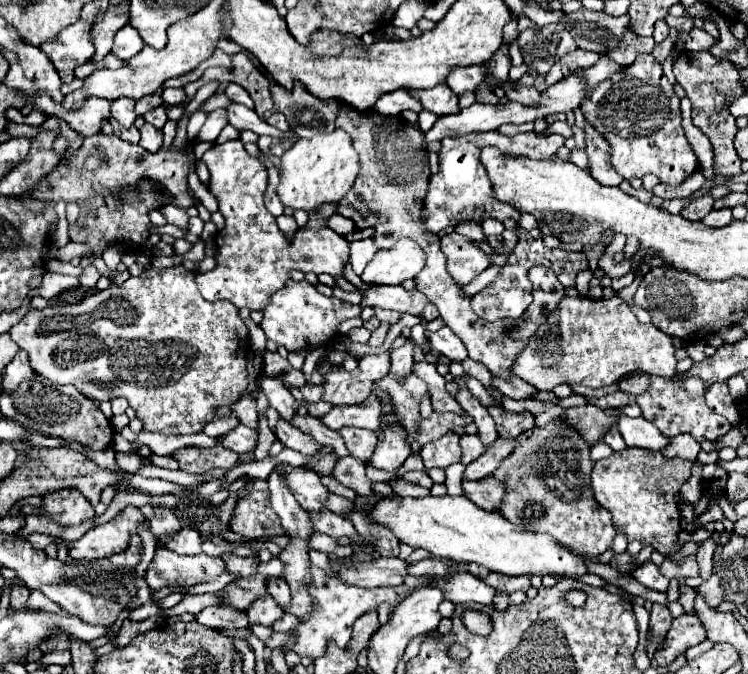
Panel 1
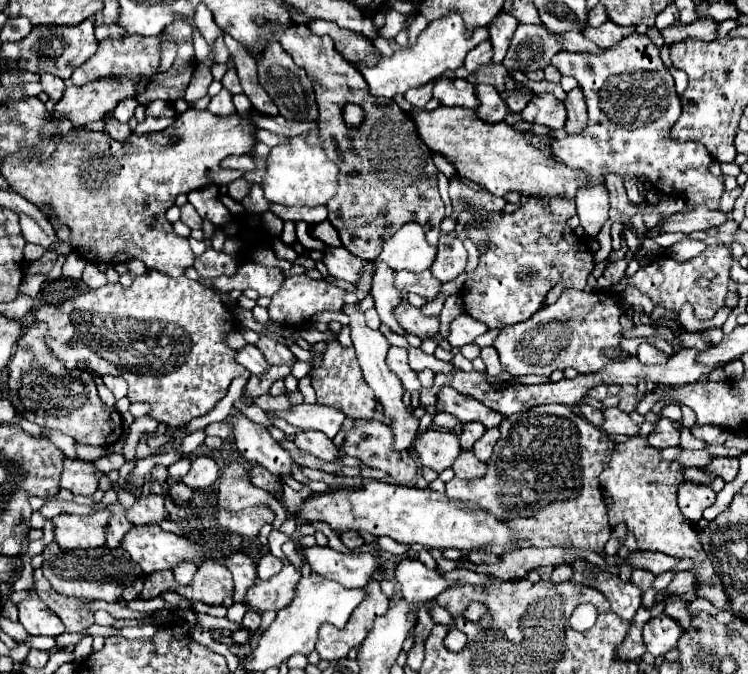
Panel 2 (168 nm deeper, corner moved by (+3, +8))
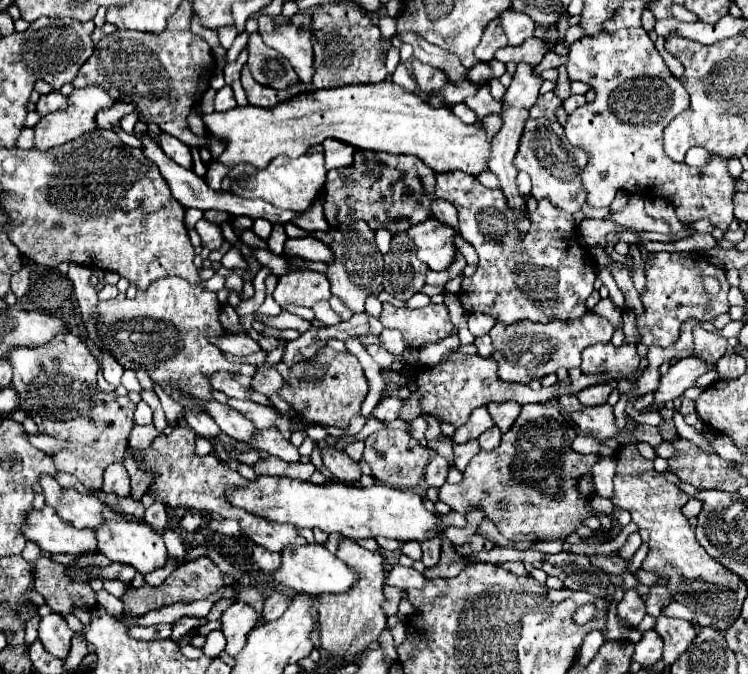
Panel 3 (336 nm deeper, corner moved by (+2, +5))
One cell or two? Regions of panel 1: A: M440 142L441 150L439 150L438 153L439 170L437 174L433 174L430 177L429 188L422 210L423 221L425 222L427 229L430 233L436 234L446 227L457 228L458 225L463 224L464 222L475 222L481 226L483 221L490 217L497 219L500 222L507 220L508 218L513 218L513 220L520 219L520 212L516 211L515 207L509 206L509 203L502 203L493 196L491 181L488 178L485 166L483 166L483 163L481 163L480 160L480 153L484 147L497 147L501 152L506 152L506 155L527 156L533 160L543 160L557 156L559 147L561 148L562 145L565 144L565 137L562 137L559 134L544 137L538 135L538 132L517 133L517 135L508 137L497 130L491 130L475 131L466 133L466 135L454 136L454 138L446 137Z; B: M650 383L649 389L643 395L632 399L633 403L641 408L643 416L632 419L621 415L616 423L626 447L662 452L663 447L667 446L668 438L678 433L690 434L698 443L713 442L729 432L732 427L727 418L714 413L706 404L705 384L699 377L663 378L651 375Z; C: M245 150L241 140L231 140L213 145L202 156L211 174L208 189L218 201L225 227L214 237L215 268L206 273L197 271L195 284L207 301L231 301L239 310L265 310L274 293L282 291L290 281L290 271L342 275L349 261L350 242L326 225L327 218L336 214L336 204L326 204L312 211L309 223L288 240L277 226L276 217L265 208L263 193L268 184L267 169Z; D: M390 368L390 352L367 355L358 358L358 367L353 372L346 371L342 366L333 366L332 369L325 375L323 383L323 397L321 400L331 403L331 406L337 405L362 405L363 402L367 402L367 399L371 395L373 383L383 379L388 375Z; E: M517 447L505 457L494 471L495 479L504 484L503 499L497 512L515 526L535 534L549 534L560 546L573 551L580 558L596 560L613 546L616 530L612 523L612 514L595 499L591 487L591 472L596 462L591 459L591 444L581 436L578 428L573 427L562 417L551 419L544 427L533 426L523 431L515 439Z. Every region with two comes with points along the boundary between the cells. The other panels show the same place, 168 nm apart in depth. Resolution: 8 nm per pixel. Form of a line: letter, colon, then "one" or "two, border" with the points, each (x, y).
A: one
B: two, border (643, 415), (655, 425), (668, 437)
C: one
D: one
E: one

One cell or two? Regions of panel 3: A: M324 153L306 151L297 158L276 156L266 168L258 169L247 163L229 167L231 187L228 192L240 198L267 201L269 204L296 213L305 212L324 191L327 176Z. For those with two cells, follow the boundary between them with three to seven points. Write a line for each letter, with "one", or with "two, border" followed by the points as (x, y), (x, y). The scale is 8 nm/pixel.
A: one

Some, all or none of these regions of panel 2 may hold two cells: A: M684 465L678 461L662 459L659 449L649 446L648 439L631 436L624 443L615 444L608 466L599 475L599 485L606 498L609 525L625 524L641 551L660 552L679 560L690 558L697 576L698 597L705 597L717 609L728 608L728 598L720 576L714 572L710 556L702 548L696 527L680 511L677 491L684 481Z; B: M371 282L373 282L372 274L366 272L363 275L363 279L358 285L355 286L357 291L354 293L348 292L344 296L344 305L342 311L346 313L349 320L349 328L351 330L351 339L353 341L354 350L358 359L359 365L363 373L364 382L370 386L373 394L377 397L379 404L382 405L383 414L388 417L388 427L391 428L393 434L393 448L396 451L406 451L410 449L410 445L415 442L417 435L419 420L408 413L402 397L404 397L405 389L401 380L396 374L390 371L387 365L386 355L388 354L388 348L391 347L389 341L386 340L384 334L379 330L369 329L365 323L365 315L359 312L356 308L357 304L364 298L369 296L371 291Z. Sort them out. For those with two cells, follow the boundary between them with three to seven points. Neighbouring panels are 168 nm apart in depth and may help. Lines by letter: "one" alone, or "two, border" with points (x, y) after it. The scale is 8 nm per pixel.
A: one
B: one

